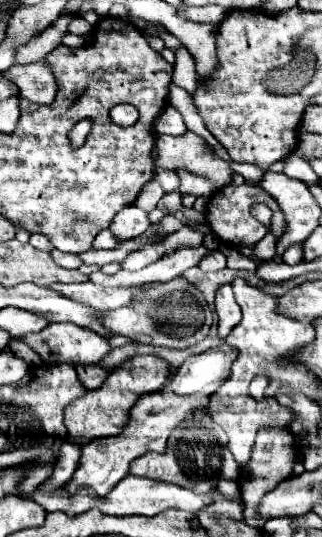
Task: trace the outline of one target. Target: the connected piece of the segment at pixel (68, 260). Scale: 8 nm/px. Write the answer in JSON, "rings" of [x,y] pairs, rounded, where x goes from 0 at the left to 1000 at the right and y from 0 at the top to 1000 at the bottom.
{"rings":[[[177,464],[158,467],[158,479],[177,493],[189,493],[196,501],[245,501],[252,497],[252,482],[245,475],[220,475],[220,471],[189,471]]]}

